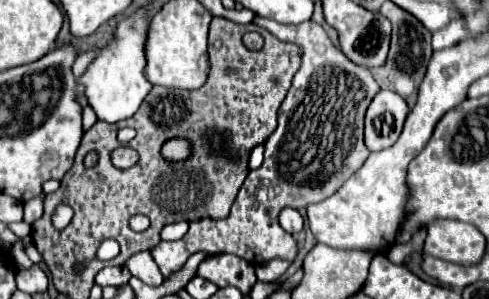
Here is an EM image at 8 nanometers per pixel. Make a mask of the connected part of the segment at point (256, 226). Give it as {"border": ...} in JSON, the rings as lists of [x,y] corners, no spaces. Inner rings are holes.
{"border":[[[256,16],[256,24],[266,28],[278,40],[294,42],[296,46],[300,46],[302,64],[300,64],[298,72],[294,74],[292,86],[290,86],[290,90],[288,90],[288,94],[286,94],[286,98],[280,106],[278,128],[270,134],[270,138],[264,144],[266,146],[264,162],[262,162],[260,168],[250,170],[248,178],[244,180],[244,184],[242,184],[242,188],[240,188],[240,192],[234,200],[230,216],[224,218],[224,220],[202,218],[200,222],[192,222],[190,230],[186,232],[186,236],[182,240],[160,242],[160,246],[154,246],[150,250],[156,264],[162,268],[164,280],[168,280],[172,274],[182,270],[186,260],[196,252],[204,252],[208,256],[222,254],[222,252],[236,254],[244,260],[250,260],[250,264],[264,264],[264,262],[276,260],[276,258],[292,262],[296,258],[298,248],[296,248],[296,240],[288,232],[284,232],[282,226],[278,224],[280,210],[286,208],[286,206],[308,206],[312,202],[326,200],[364,164],[364,160],[370,154],[366,144],[364,144],[364,114],[366,114],[366,108],[370,106],[372,98],[380,90],[380,86],[372,78],[370,70],[348,60],[330,42],[324,28],[316,22],[312,22],[312,20],[296,24],[296,26],[286,26],[286,24],[278,24],[278,22],[272,22],[268,18]]]}

